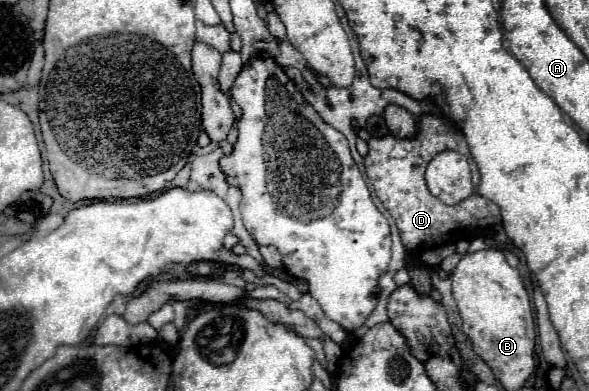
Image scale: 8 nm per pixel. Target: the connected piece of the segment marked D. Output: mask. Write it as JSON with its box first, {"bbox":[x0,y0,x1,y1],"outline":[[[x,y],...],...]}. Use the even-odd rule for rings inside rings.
{"bbox":[364,114,500,252],"outline":[[[422,114],[416,120],[416,134],[412,138],[398,138],[398,136],[386,134],[382,138],[368,140],[368,154],[364,156],[368,180],[372,182],[376,196],[380,198],[384,208],[396,220],[400,240],[404,248],[410,252],[428,250],[444,244],[446,234],[452,230],[466,228],[466,226],[486,228],[500,222],[500,208],[488,198],[470,196],[456,206],[446,206],[428,192],[424,170],[428,162],[442,150],[456,150],[464,156],[470,156],[464,134],[448,120],[442,120],[440,116],[434,116],[434,114]]]}

